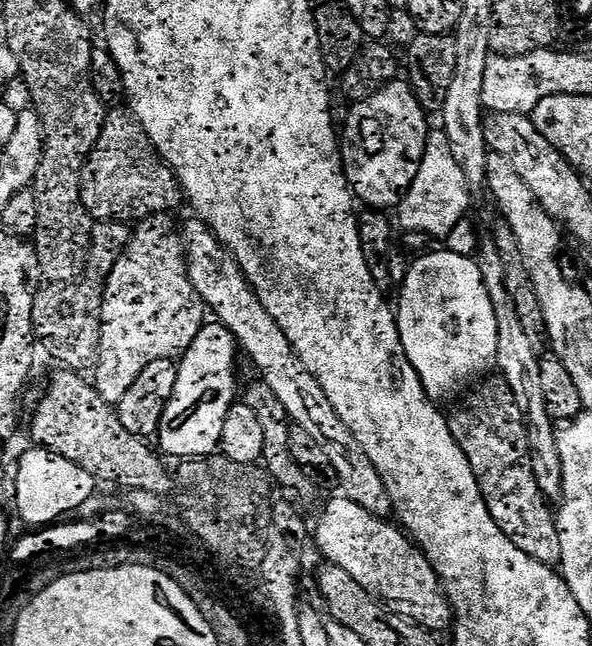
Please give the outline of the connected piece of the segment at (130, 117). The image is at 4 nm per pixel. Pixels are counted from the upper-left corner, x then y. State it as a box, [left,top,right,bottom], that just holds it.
[81,110,182,222]

